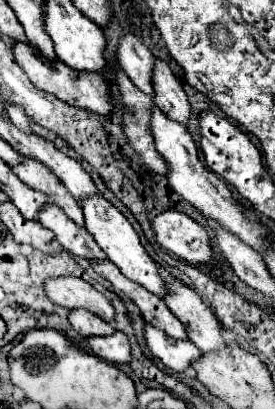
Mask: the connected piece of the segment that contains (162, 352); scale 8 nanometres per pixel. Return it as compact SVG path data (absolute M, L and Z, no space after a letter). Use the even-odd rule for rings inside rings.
M146 324L144 336L150 352L174 372L186 372L186 368L190 368L192 362L196 362L202 356L200 350L196 350L196 346L190 340L174 342L172 338L168 338L166 334L160 334L160 330L152 328L150 324Z

